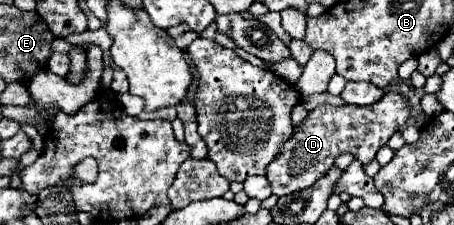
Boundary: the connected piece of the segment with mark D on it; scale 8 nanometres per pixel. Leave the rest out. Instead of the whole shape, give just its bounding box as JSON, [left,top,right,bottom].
[266,92,410,196]

